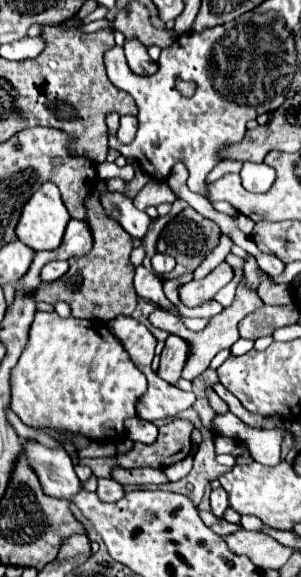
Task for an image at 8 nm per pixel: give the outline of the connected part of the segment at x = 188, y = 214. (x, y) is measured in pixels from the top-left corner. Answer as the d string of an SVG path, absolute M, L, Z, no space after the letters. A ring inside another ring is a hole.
M191 207L183 209L177 217L173 217L173 219L165 225L165 229L161 231L159 241L157 241L157 245L155 245L155 249L157 249L159 253L167 253L167 255L171 255L171 257L177 259L177 267L175 267L169 275L165 275L165 277L177 277L177 275L183 275L183 273L193 273L193 271L201 265L203 257L209 255L209 253L217 247L219 235L221 235L221 231L219 231L219 225L217 225L215 221L199 215L199 213L197 213L195 209L191 209Z

